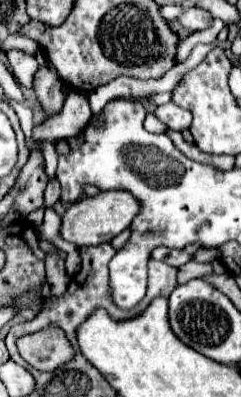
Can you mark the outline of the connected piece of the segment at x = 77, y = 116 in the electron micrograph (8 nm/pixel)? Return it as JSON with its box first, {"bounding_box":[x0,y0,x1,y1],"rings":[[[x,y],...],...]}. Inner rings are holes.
{"bounding_box":[31,91,93,141],"rings":[[[71,91],[67,95],[67,101],[65,101],[61,113],[43,121],[41,125],[35,125],[31,139],[57,141],[57,139],[73,137],[75,133],[79,133],[85,127],[85,123],[91,121],[91,117],[93,117],[93,113],[89,109],[87,95]]]}

